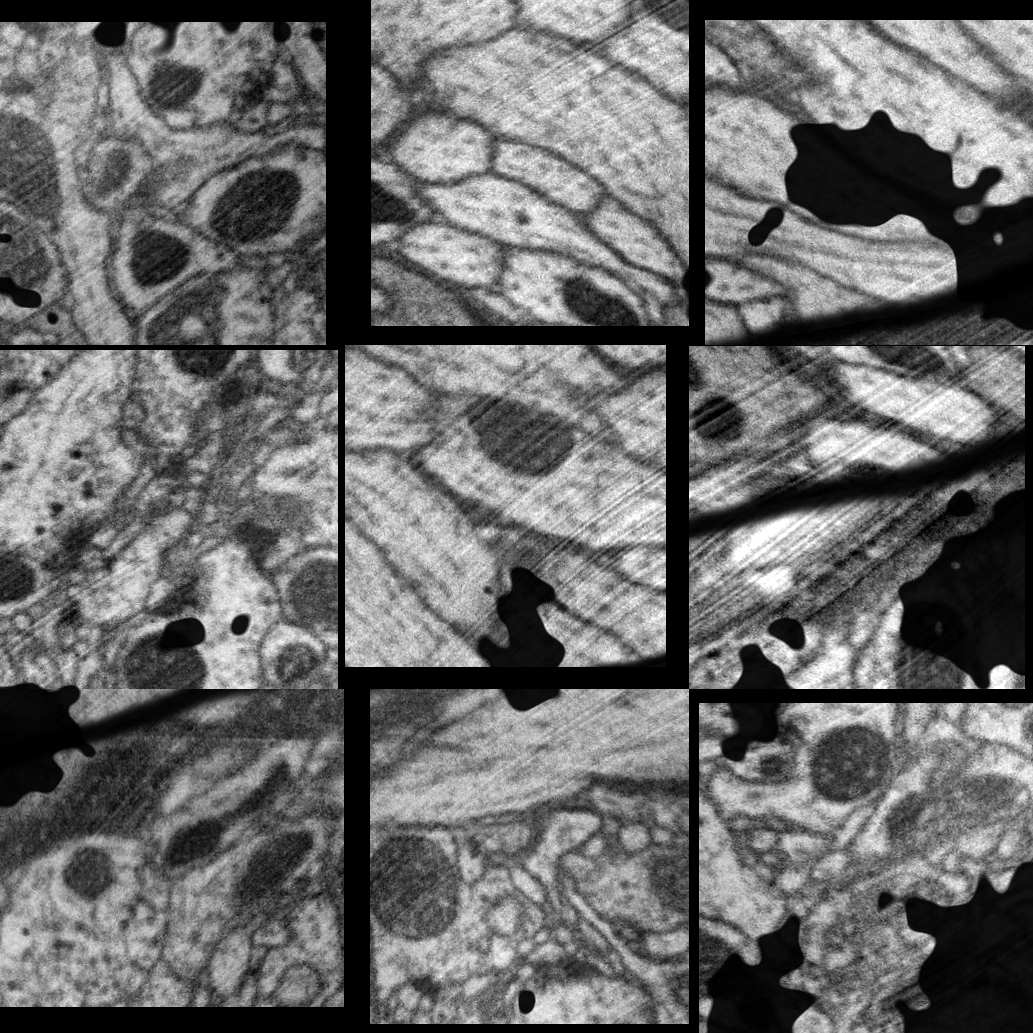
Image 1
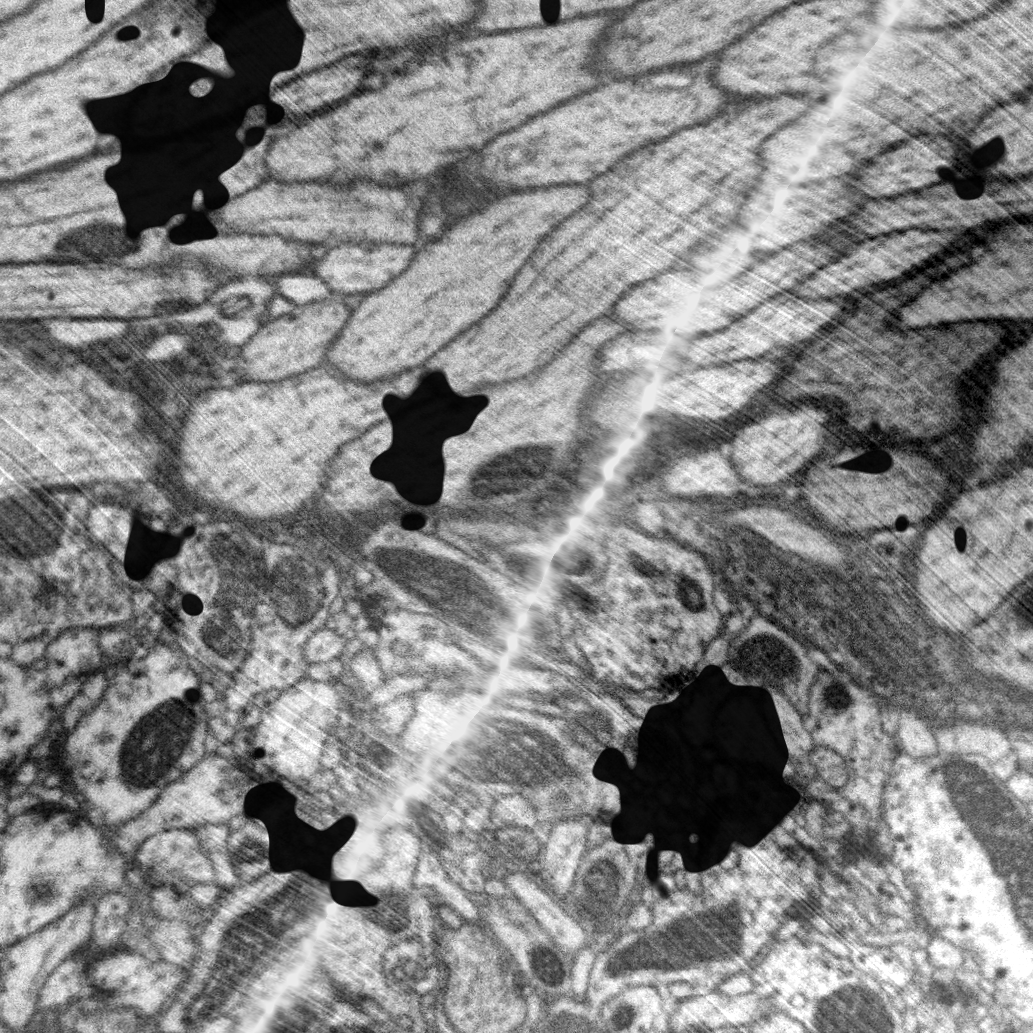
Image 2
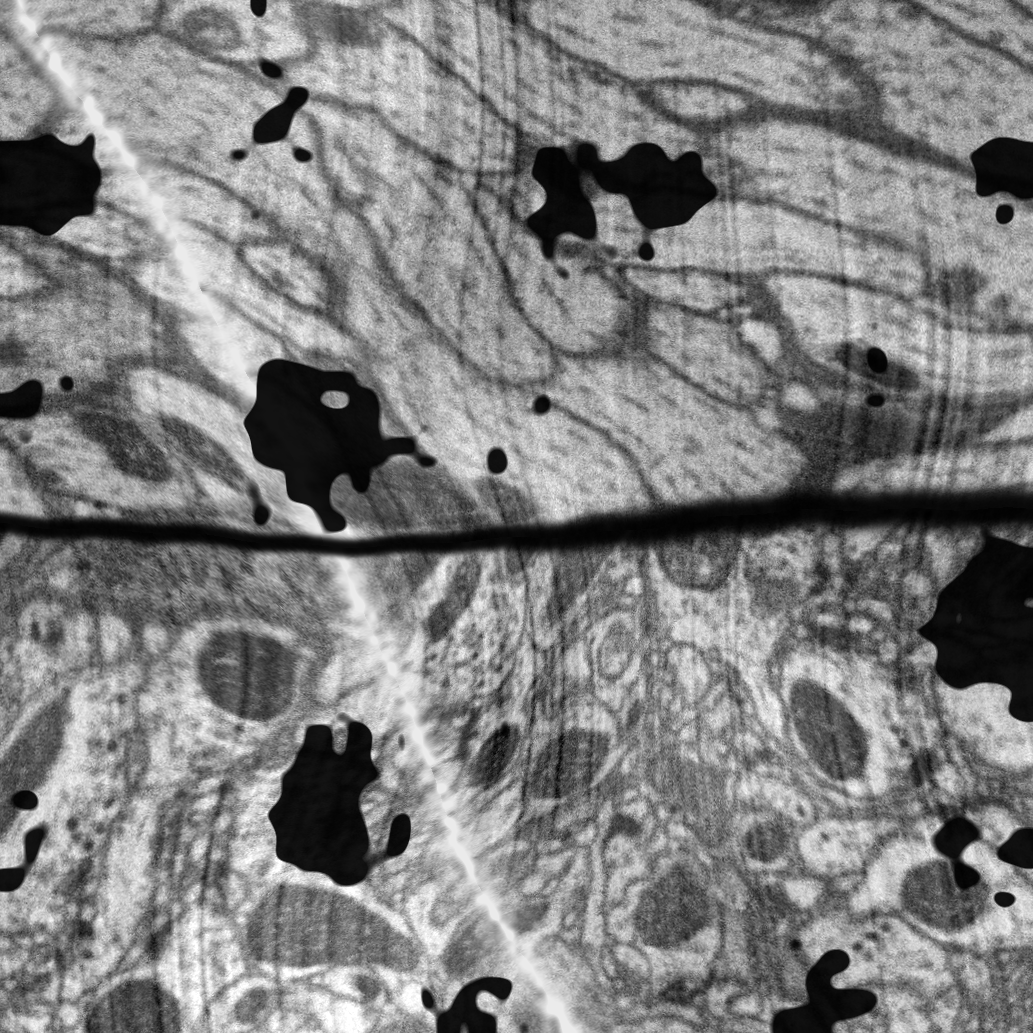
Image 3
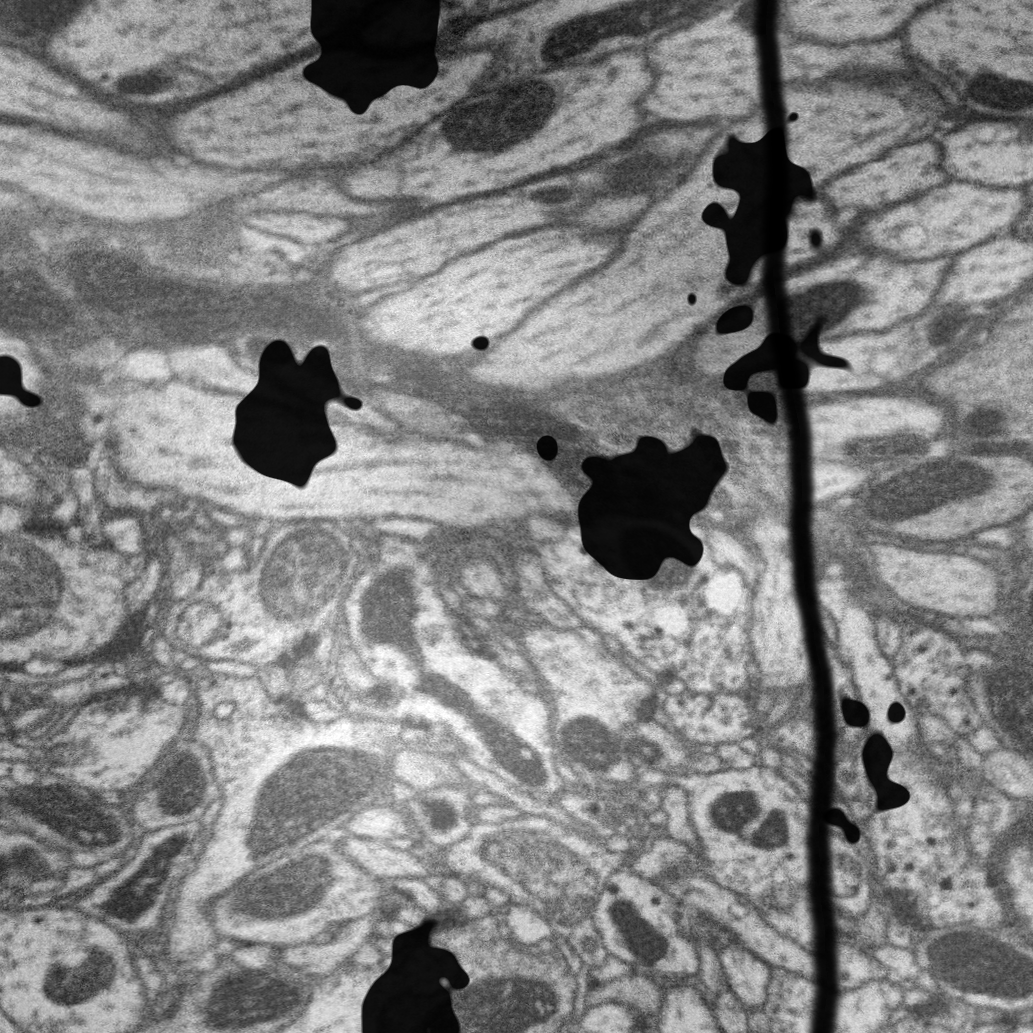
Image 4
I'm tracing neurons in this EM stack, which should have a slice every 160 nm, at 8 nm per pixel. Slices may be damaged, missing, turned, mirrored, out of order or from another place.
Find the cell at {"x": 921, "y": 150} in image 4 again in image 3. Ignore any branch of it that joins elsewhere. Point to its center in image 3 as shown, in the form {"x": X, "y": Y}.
{"x": 199, "y": 201}

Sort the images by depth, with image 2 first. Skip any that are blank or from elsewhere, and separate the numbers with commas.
2, 3, 1, 4

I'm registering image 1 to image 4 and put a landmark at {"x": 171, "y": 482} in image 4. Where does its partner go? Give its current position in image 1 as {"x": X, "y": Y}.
{"x": 527, "y": 784}

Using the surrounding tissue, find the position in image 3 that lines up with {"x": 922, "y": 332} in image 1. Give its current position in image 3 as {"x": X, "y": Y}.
{"x": 931, "y": 424}

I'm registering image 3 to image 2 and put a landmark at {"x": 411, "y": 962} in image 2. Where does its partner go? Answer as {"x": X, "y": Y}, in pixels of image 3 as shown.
{"x": 619, "y": 983}

